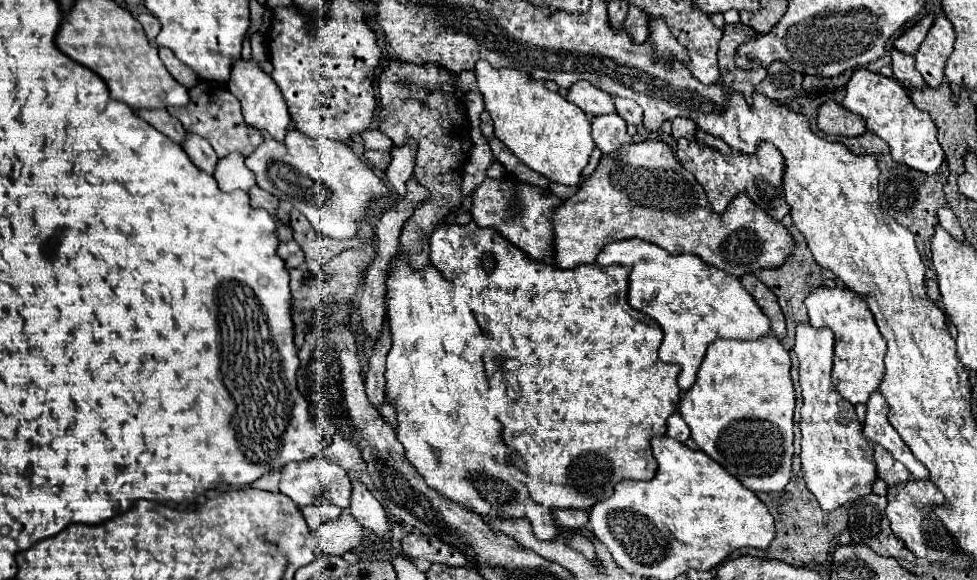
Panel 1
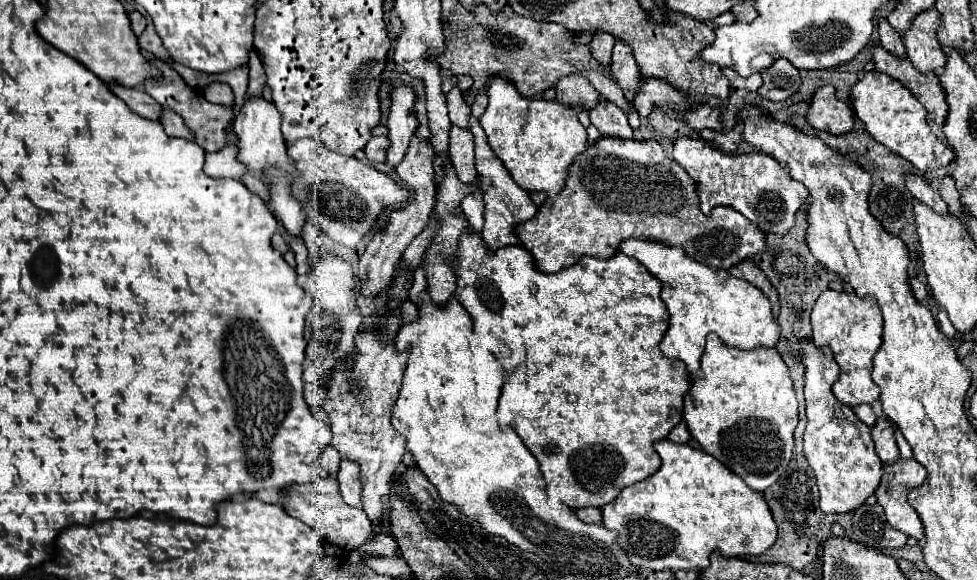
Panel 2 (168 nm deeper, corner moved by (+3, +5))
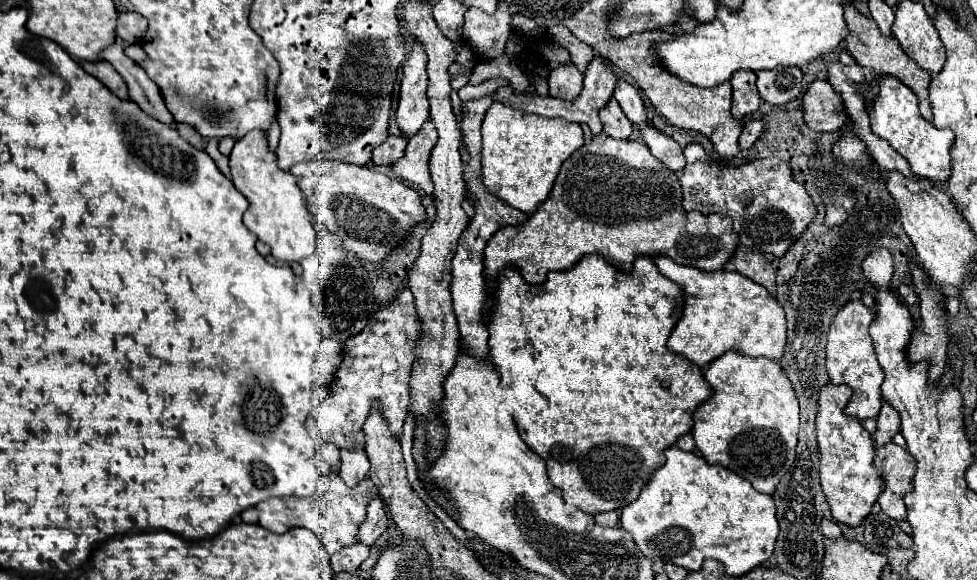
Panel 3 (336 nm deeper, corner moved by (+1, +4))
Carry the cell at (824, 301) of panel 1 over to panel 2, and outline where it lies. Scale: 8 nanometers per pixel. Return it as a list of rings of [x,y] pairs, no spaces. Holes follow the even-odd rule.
[[[826,290],[814,304],[812,310],[812,328],[814,344],[818,348],[828,346],[834,354],[834,360],[840,366],[840,378],[834,384],[834,396],[854,408],[858,404],[872,404],[880,396],[880,388],[872,382],[872,358],[878,352],[882,342],[882,312],[872,298],[860,298],[856,294]]]

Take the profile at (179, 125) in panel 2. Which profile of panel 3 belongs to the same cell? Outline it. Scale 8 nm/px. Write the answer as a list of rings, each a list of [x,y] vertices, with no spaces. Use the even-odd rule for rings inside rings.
[[[114,43],[112,47],[108,47],[102,57],[110,61],[116,67],[116,71],[124,77],[130,91],[130,99],[134,99],[144,113],[148,113],[150,117],[154,117],[164,125],[174,123],[174,117],[164,103],[160,87],[144,73],[144,69],[138,63],[134,63],[124,55],[124,49],[120,43]]]

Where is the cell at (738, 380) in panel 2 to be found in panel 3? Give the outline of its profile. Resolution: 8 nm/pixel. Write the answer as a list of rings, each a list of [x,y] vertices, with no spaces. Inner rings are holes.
[[[728,351],[714,359],[704,371],[704,379],[712,387],[712,397],[700,403],[700,407],[694,413],[692,437],[696,441],[696,447],[702,451],[708,463],[720,463],[726,469],[738,473],[740,477],[750,481],[752,487],[760,493],[774,493],[778,481],[796,461],[796,435],[800,419],[798,401],[790,379],[776,361],[766,357],[738,355],[736,351]]]

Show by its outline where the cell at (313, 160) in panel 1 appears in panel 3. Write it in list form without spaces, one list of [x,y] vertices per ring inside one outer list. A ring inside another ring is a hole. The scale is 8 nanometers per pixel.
[[[314,159],[314,161],[302,161],[290,167],[292,175],[306,177],[308,175],[308,203],[312,217],[328,227],[328,231],[340,235],[344,239],[344,249],[354,253],[360,259],[368,259],[372,263],[380,263],[410,231],[414,223],[418,223],[424,217],[424,207],[420,203],[420,195],[414,187],[406,185],[400,179],[390,179],[378,171],[372,171],[362,165],[350,165],[342,161],[330,161],[330,159]]]

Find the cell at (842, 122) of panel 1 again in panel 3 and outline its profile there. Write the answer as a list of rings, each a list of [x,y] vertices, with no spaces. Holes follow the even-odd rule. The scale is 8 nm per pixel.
[[[814,81],[804,95],[804,121],[814,131],[840,131],[846,125],[844,99],[828,81]]]

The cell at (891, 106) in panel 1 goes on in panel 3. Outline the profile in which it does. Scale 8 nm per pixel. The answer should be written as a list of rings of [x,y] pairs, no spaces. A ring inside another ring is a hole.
[[[884,75],[878,79],[880,93],[874,97],[872,107],[868,111],[872,131],[886,139],[902,157],[908,159],[910,169],[914,175],[932,179],[932,181],[946,181],[950,177],[950,151],[954,145],[954,133],[950,129],[936,129],[928,123],[918,111],[918,97],[910,87],[906,87],[900,79],[892,75]]]

